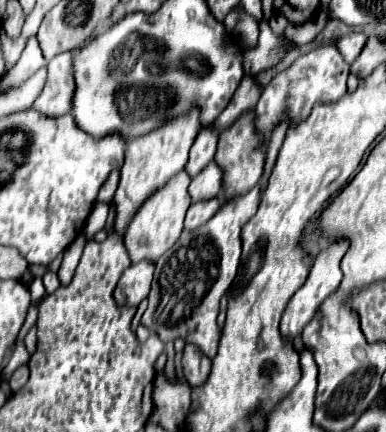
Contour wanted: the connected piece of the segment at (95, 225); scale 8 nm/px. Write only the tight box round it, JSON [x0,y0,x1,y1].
[84,202,110,240]

